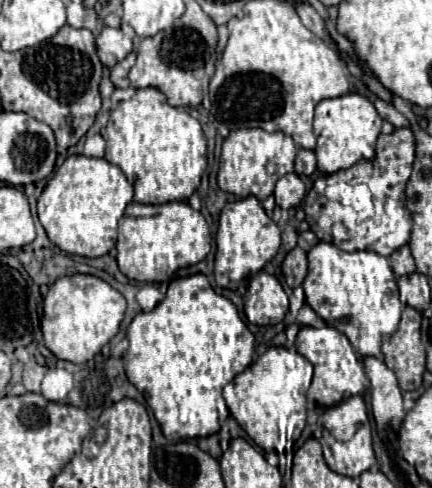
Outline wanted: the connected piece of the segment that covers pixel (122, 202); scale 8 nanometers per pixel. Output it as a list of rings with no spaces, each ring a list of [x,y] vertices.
[[[79,154],[69,156],[55,170],[37,200],[37,214],[49,240],[65,254],[97,258],[115,246],[117,222],[131,200],[133,186],[119,166],[109,164],[105,158],[87,158]]]

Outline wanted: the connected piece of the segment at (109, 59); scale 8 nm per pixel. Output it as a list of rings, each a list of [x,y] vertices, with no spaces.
[[[103,28],[95,38],[95,46],[101,64],[107,68],[121,62],[133,48],[131,38],[127,38],[119,28]]]

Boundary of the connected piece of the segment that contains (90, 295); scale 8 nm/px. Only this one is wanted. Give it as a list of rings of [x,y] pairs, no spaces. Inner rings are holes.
[[[73,274],[59,278],[44,297],[45,314],[41,320],[43,342],[61,360],[73,364],[89,362],[117,334],[125,306],[125,298],[97,276]]]

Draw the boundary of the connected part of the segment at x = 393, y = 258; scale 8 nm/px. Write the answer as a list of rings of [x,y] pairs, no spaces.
[[[403,246],[403,248],[395,250],[389,256],[389,262],[391,262],[391,268],[393,268],[393,272],[395,272],[397,278],[415,272],[415,260],[413,260],[413,256],[409,252],[409,246]]]

